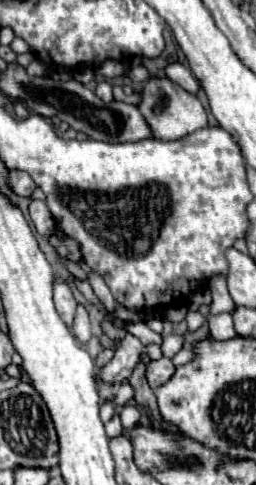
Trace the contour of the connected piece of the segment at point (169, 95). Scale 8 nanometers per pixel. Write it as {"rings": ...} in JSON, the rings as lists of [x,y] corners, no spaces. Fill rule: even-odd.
{"rings":[[[166,76],[150,78],[144,84],[138,110],[142,112],[146,124],[150,126],[152,136],[158,138],[158,140],[178,140],[178,138],[192,134],[194,130],[204,128],[208,124],[208,114],[206,114],[202,102],[194,94],[186,92],[184,88],[180,88],[178,84],[168,80]]]}

